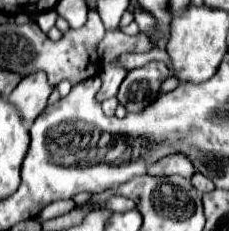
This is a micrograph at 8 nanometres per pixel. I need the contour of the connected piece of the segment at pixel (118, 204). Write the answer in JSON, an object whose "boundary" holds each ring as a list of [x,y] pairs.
{"boundary":[[[111,197],[105,203],[105,209],[109,211],[127,211],[127,209],[135,209],[135,201],[127,199],[127,197]]]}

